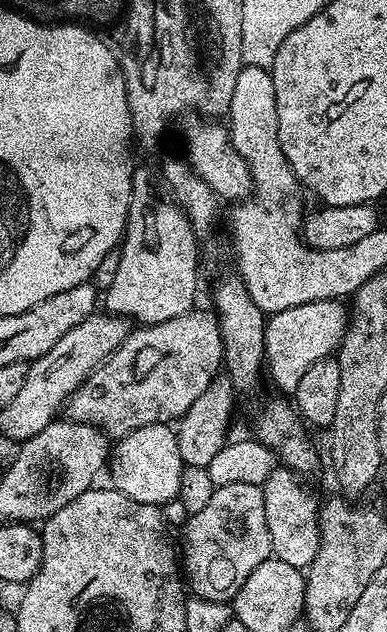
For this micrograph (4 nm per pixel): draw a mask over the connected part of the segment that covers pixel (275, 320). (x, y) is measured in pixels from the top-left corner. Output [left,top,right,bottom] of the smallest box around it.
[264,299,350,393]

